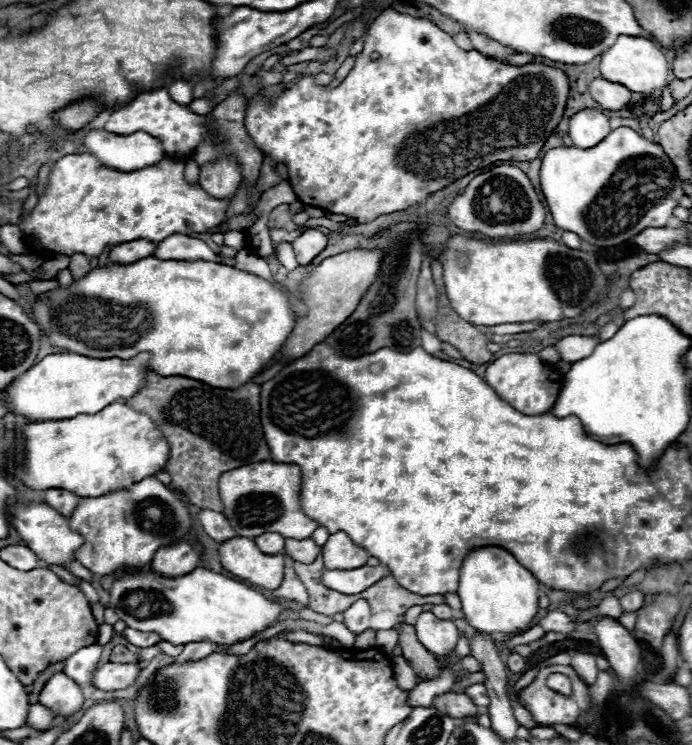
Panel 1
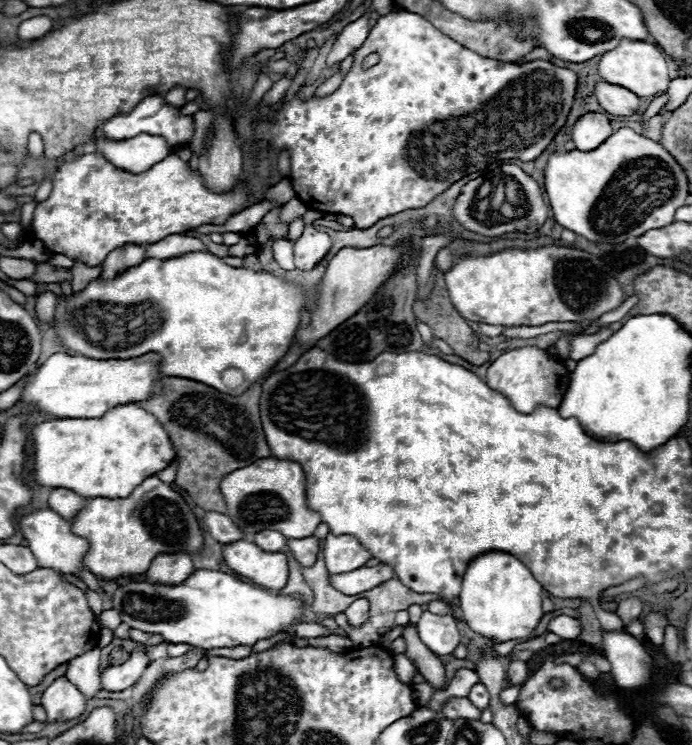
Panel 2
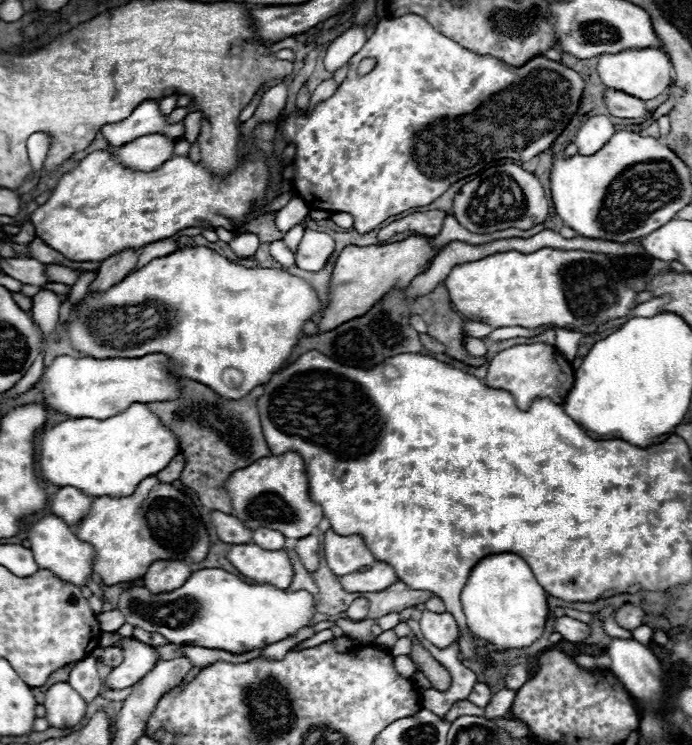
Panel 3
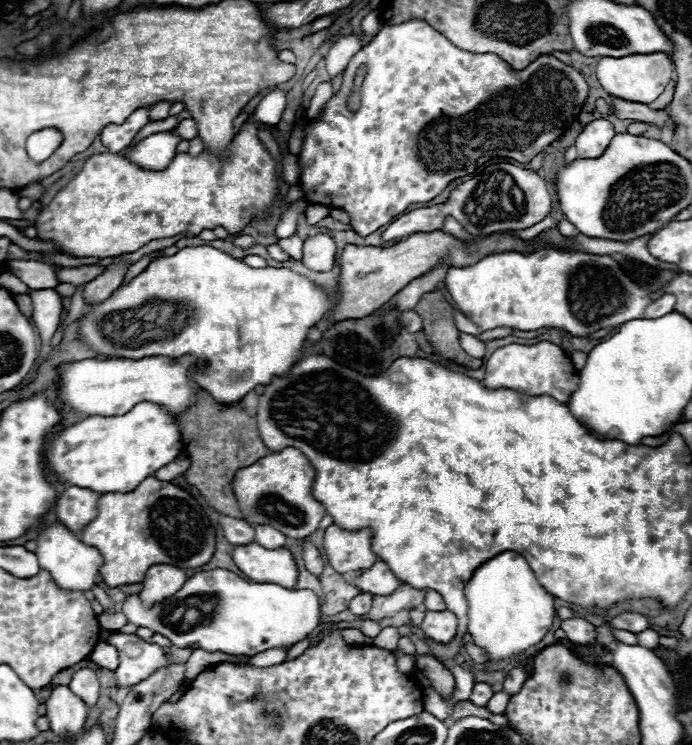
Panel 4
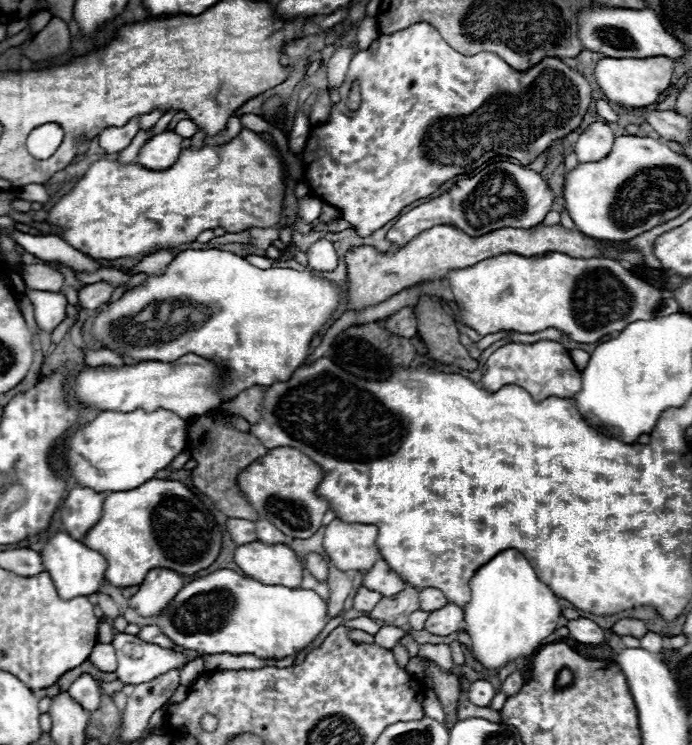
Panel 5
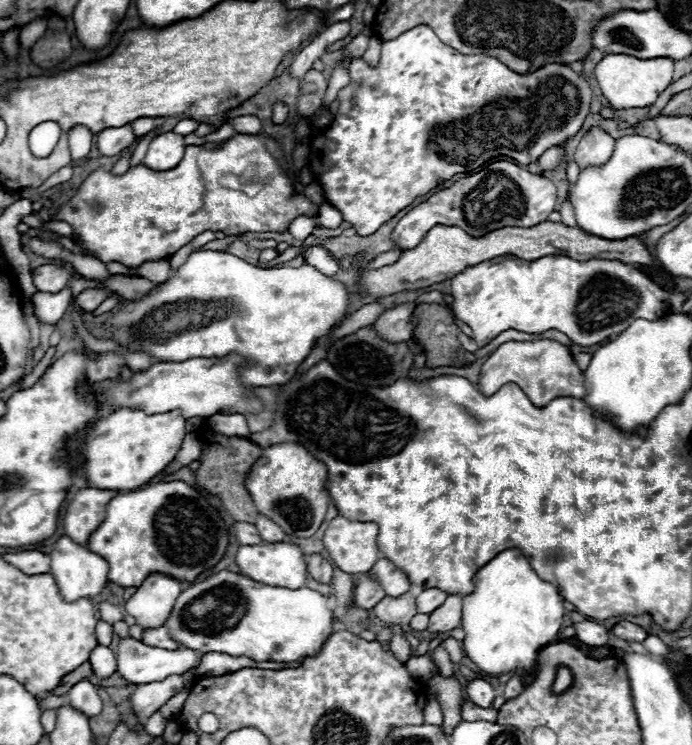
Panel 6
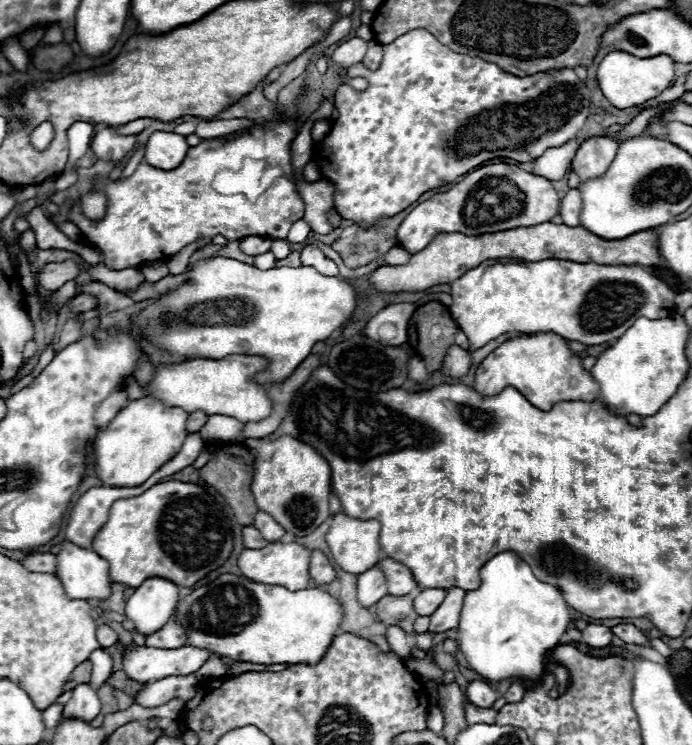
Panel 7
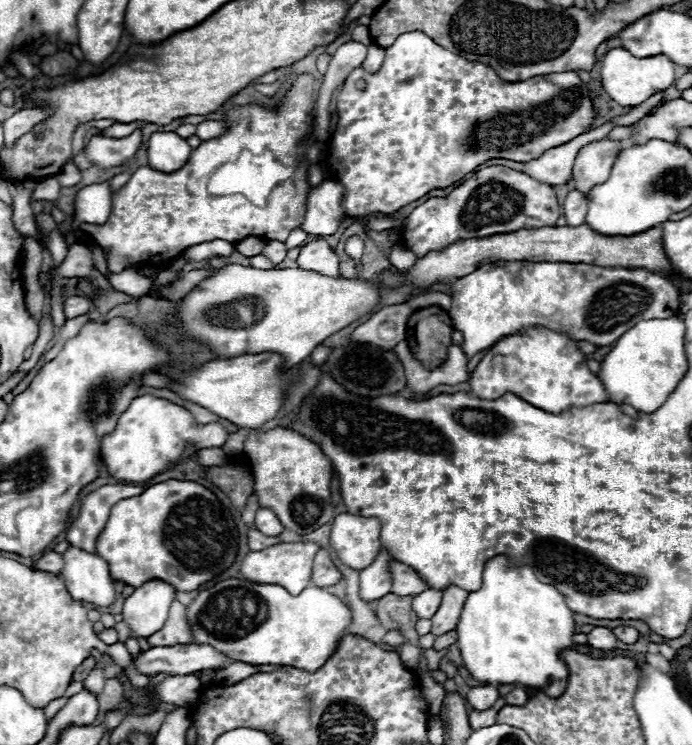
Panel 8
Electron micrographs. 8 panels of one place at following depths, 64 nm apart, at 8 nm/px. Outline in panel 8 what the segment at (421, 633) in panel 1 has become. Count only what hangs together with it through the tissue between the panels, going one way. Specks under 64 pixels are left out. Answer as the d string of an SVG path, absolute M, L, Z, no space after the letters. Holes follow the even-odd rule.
M448 586L442 592L444 592L442 604L440 604L438 612L432 616L432 634L436 634L436 636L442 636L456 628L464 600L468 596L468 592L458 586Z

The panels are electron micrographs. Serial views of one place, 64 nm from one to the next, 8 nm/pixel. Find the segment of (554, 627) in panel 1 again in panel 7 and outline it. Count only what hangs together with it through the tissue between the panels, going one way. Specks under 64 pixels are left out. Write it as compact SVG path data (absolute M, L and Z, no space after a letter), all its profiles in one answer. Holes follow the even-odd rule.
M588 624L582 630L582 642L586 642L592 648L604 648L612 642L612 630L600 624Z

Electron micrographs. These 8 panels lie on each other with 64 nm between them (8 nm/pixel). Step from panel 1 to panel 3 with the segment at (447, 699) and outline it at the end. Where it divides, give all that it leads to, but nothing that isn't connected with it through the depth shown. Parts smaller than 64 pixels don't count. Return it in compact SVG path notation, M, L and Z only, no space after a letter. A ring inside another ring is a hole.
M458 700L458 702L454 702L454 706L448 710L448 714L444 718L448 722L454 722L454 718L460 718L460 716L484 716L484 710L474 706L468 700Z

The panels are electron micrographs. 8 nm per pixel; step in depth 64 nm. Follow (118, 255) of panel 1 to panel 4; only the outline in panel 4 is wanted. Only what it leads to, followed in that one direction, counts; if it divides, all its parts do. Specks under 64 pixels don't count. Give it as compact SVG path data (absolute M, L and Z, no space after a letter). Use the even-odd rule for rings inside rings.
M124 262L108 264L106 270L98 278L88 282L84 286L84 300L86 300L86 304L94 304L94 302L106 300L124 282L128 266L130 264L124 264Z

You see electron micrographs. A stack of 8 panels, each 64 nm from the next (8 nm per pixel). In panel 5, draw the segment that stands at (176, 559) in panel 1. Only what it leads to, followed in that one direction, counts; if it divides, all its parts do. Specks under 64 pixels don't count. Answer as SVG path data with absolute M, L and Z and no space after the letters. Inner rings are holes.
M152 568L146 574L146 580L140 584L140 590L130 598L130 606L142 616L160 614L170 598L178 594L184 586L184 576L170 568Z

